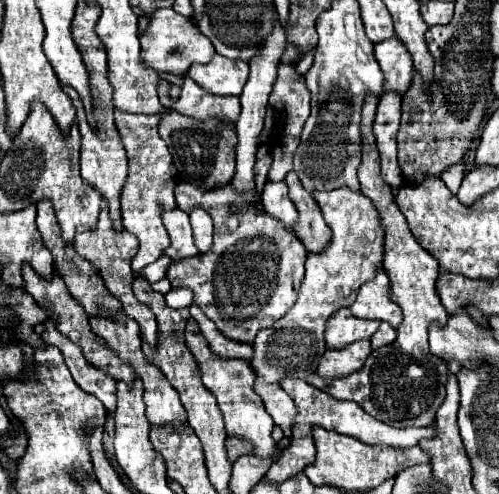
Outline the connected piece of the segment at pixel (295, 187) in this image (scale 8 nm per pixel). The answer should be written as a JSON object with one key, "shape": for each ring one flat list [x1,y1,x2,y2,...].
{"shape":[[291,170,285,176,289,186,289,198,299,210,299,224,297,224,297,238,305,244,307,250,321,250,325,242,329,242,329,226,323,220,323,214,313,200,311,192,305,190,299,176]]}

